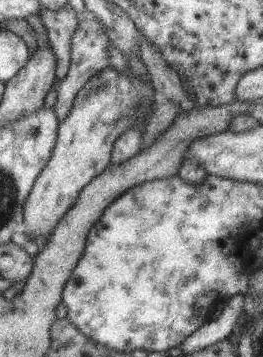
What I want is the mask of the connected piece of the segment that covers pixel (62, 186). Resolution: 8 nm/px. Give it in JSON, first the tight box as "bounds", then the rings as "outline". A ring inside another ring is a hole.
{"bounds":[23,65,158,246],"outline":[[[110,65],[97,72],[75,95],[71,111],[59,121],[56,144],[43,170],[35,178],[23,203],[23,231],[39,246],[49,238],[53,227],[75,203],[79,191],[91,179],[111,165],[115,140],[123,132],[146,130],[151,106],[158,99],[150,82],[137,80],[133,74],[116,72]]]}

